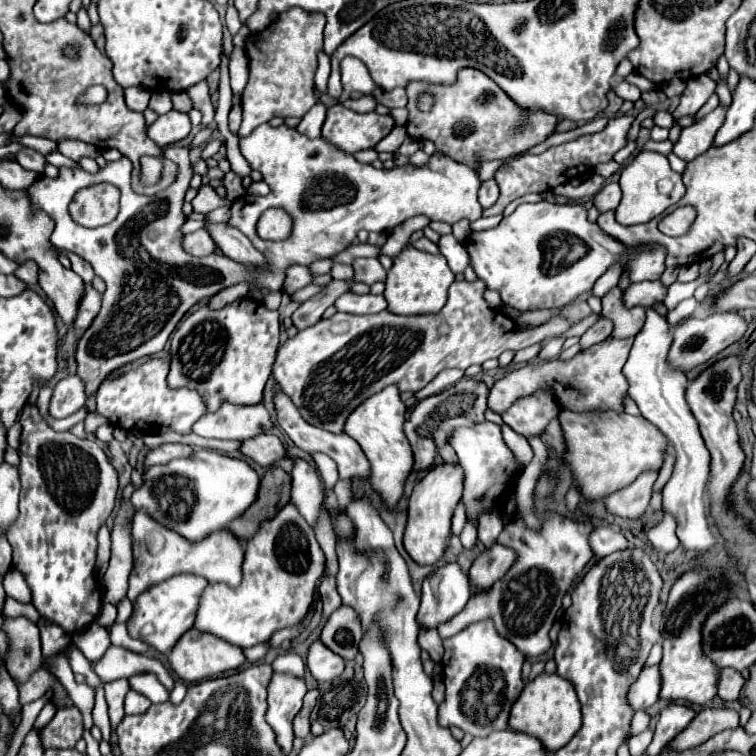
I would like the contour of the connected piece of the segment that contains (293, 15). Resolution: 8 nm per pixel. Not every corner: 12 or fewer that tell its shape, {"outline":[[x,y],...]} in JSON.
{"outline":[[292,7],[250,33],[242,125],[304,117],[326,17]]}

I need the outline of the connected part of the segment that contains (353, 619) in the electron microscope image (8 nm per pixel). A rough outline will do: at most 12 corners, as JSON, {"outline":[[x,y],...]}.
{"outline":[[338,607],[320,641],[342,659],[354,659],[362,641],[356,611]]}

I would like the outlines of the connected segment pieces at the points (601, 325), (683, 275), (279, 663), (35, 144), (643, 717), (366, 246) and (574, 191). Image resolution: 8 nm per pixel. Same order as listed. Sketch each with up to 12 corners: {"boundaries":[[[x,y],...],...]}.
{"boundaries":[[[600,319],[580,337],[582,349],[608,339],[612,321]],[[700,265],[680,267],[678,281],[694,281]],[[296,653],[276,657],[274,671],[304,677],[304,661]],[[16,137],[18,143],[42,153],[58,149],[56,141],[44,137]],[[636,711],[630,723],[630,737],[648,729],[650,715]],[[356,243],[330,257],[334,263],[352,263],[358,257],[378,257],[380,245]],[[592,175],[580,185],[560,185],[556,195],[570,199],[594,197],[604,187],[602,175]]]}

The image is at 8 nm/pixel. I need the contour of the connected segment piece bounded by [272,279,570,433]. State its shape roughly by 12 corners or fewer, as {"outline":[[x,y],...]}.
{"outline":[[454,281],[438,313],[336,313],[272,363],[300,415],[326,431],[396,383],[560,337],[522,333]]}

